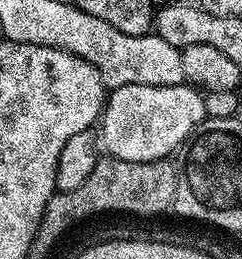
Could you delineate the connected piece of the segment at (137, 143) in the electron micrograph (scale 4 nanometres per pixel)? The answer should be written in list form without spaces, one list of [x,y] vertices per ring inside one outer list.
[[[182,83],[167,87],[124,85],[109,92],[102,108],[100,143],[105,154],[111,159],[120,161],[165,159],[173,156],[173,151],[177,152],[185,144],[205,118],[206,110],[202,95],[189,85]]]

